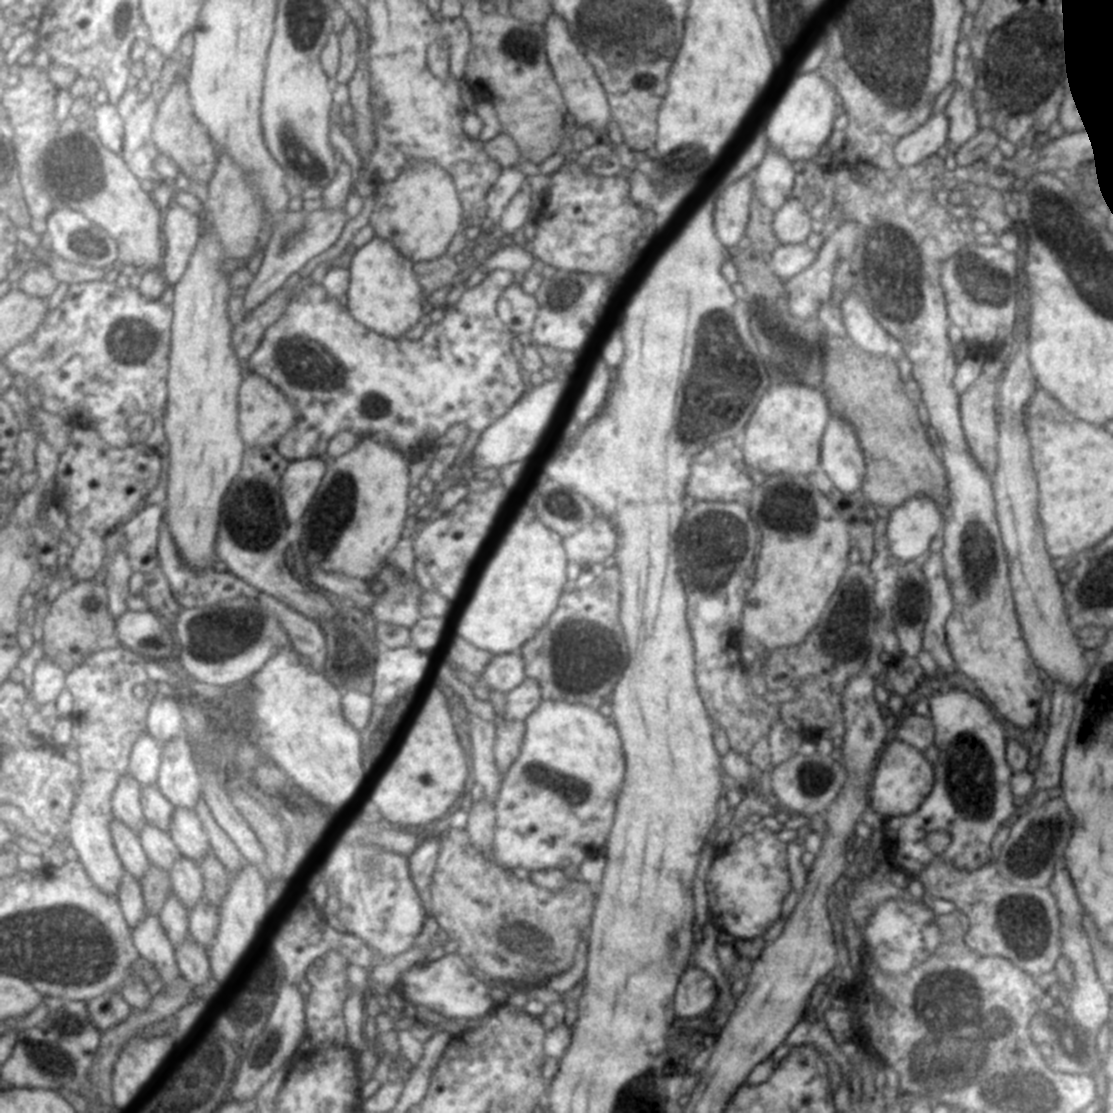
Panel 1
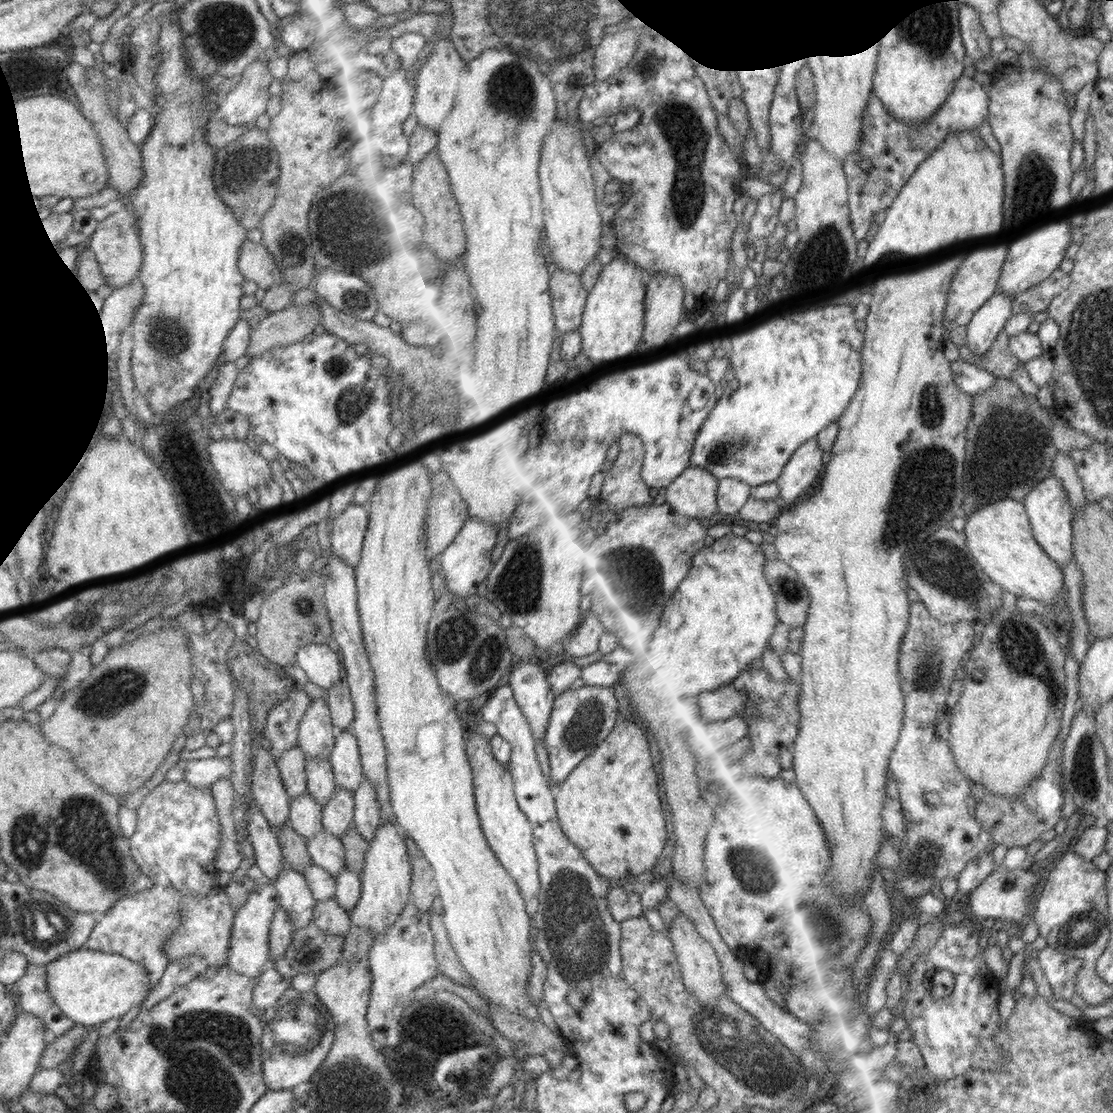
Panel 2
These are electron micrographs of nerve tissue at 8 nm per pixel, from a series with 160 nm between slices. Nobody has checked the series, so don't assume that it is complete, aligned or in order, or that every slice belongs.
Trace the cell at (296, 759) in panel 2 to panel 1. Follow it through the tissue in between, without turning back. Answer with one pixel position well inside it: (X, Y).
(126, 802)

